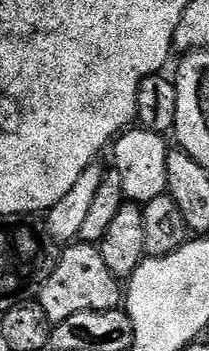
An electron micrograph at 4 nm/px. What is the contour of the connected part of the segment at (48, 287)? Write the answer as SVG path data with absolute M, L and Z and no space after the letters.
M81 241L71 242L61 248L62 256L57 256L56 262L50 268L41 284L42 296L40 302L44 313L48 313L51 324L65 321L75 313L103 311L104 309L119 309L124 303L124 287L108 269L102 256L101 246Z

